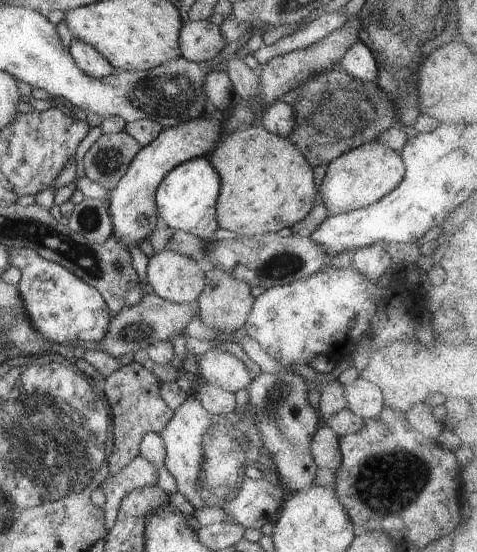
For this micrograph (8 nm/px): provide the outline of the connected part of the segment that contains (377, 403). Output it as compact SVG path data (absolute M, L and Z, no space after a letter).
M359 376L353 383L343 385L347 407L366 421L376 418L384 408L384 395L373 382Z

